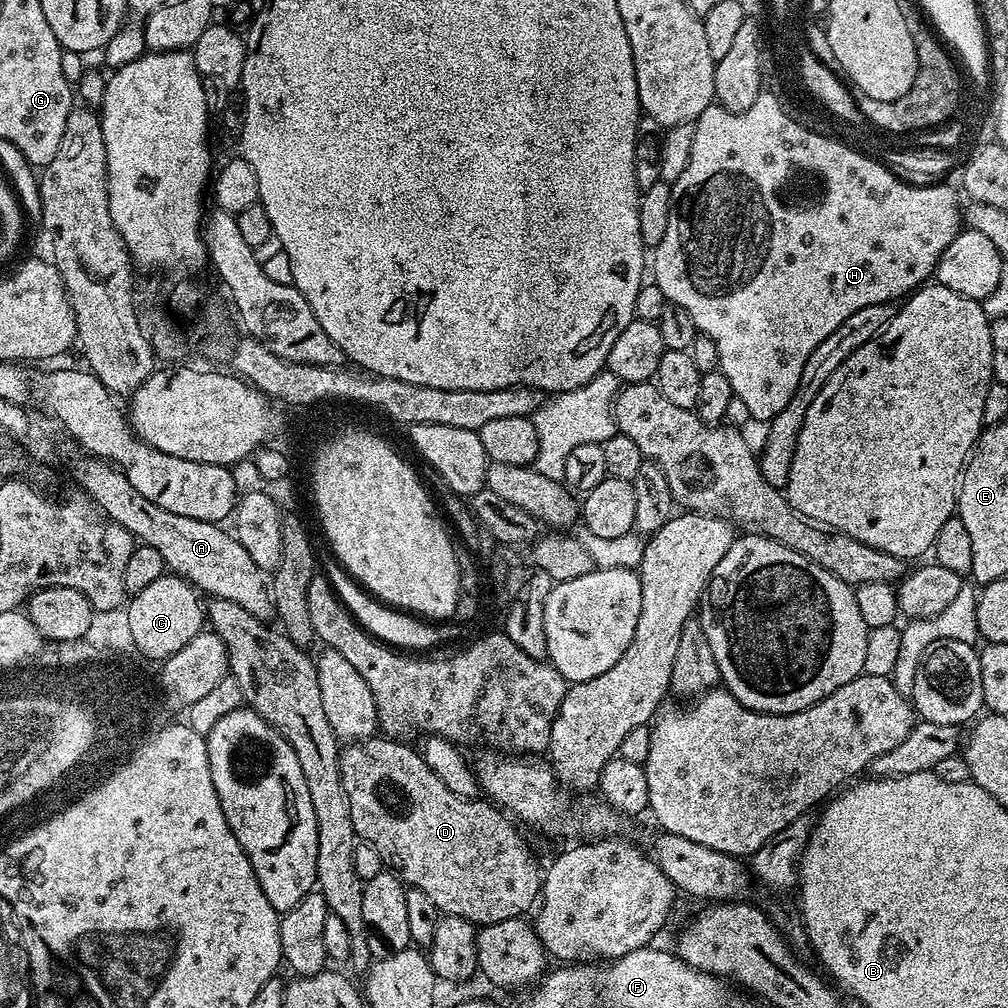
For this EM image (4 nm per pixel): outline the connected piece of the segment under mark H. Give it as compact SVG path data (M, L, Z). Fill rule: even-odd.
M772 90L761 91L758 99L754 102L754 106L750 106L750 110L745 112L731 112L723 108L721 104L713 102L706 110L702 110L702 114L694 122L694 142L690 151L689 162L682 174L676 181L672 182L672 205L670 206L670 223L666 225L666 234L662 238L662 242L654 250L656 261L651 261L650 272L654 275L654 283L662 290L665 301L669 304L677 304L682 306L682 310L686 310L686 314L690 314L690 318L694 318L694 326L697 333L701 337L708 337L713 340L718 352L718 371L726 374L726 378L730 378L730 386L732 394L738 398L742 398L742 402L746 402L746 407L750 410L752 420L758 422L769 422L774 419L775 415L780 410L785 409L786 404L794 398L794 392L798 389L798 382L801 381L802 370L805 369L806 360L813 353L814 348L824 341L838 326L842 326L842 322L846 322L846 318L850 318L850 314L854 314L857 310L862 310L865 306L878 306L879 304L890 304L900 302L909 294L921 287L935 273L936 264L940 260L940 255L946 250L946 246L950 246L950 242L954 242L954 238L962 231L962 204L960 208L960 200L956 197L956 192L947 182L935 182L927 184L924 187L916 187L913 184L908 184L900 180L899 177L893 175L890 168L880 160L871 160L865 156L863 151L858 151L856 154L847 152L840 147L840 138L836 142L830 142L826 136L822 134L810 134L804 132L803 127L798 128L796 124L792 124L794 118L782 110L781 97L778 98L772 93Z

